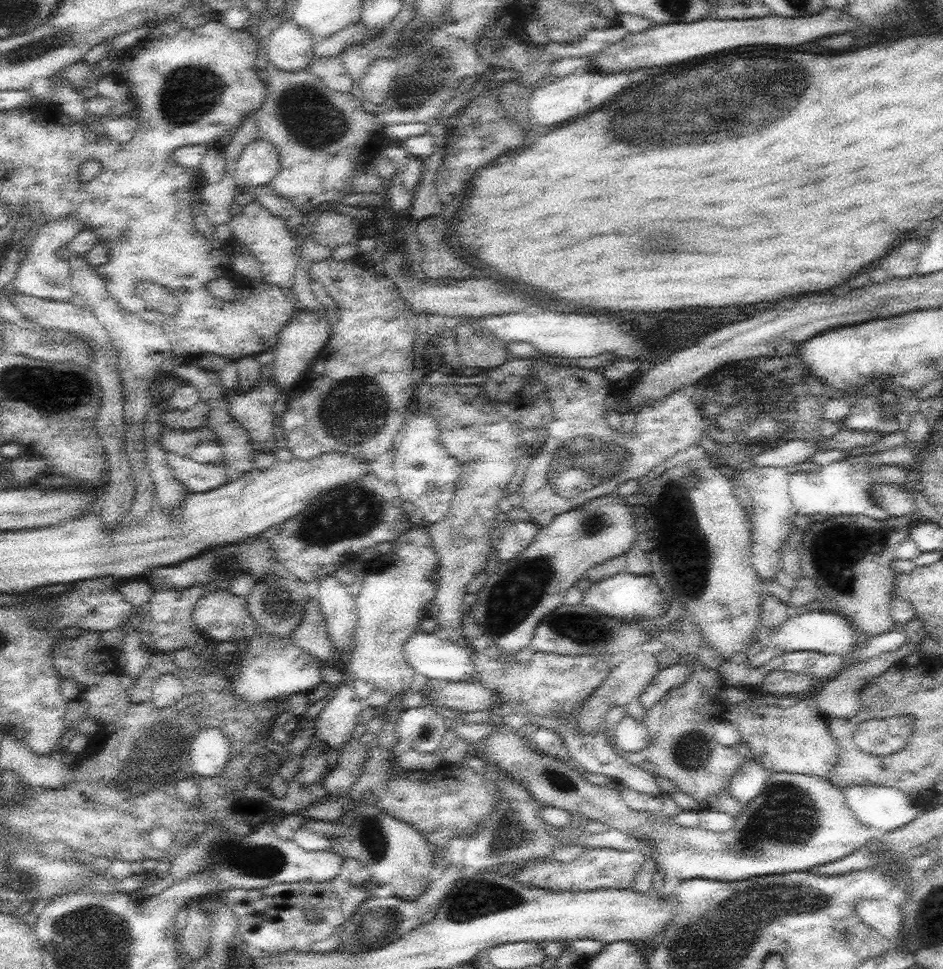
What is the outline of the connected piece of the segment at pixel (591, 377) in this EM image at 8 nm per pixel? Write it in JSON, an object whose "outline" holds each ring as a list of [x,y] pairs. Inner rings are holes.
{"outline":[[[512,342],[508,344],[508,351],[510,356],[518,359],[537,359],[530,375],[544,382],[553,408],[552,422],[546,426],[548,438],[533,455],[521,484],[521,503],[540,528],[559,514],[616,492],[628,480],[644,478],[652,468],[674,454],[700,444],[707,429],[701,407],[693,401],[696,386],[692,383],[658,402],[643,406],[637,412],[634,429],[621,433],[613,430],[606,419],[605,410],[611,394],[608,392],[609,380],[602,372],[604,368],[588,370],[548,363],[543,361],[548,356],[531,343]]]}

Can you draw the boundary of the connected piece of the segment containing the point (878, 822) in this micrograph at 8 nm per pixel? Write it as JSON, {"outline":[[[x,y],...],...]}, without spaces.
{"outline":[[[852,785],[842,788],[853,814],[864,826],[888,833],[913,822],[923,811],[896,787]]]}

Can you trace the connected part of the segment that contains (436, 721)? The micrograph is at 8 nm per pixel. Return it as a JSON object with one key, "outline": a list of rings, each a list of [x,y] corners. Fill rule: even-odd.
{"outline":[[[433,705],[408,708],[398,718],[400,750],[436,753],[448,731],[448,720]]]}

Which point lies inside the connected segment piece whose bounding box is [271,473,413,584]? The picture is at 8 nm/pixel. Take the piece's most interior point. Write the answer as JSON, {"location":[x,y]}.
{"location":[341,525]}

